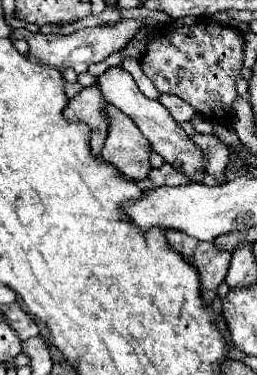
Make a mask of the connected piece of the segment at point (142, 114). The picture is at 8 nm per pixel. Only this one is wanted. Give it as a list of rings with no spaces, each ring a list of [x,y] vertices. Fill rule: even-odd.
[[[111,66],[111,68],[107,68],[101,76],[97,76],[95,84],[97,84],[97,88],[99,88],[101,94],[103,94],[103,98],[105,98],[109,104],[117,106],[123,114],[127,114],[127,116],[133,118],[133,122],[139,126],[139,130],[141,130],[141,132],[145,134],[145,138],[151,142],[151,148],[153,148],[157,154],[161,154],[161,156],[165,158],[165,162],[169,162],[169,164],[179,162],[185,174],[195,174],[197,170],[201,170],[201,172],[205,170],[205,160],[203,160],[201,150],[191,142],[191,138],[189,138],[189,136],[179,128],[179,124],[169,116],[169,112],[163,108],[161,102],[151,100],[151,98],[147,98],[147,96],[143,96],[143,94],[139,92],[139,88],[137,88],[137,84],[135,84],[135,80],[131,78],[129,72],[125,72],[121,66]]]

